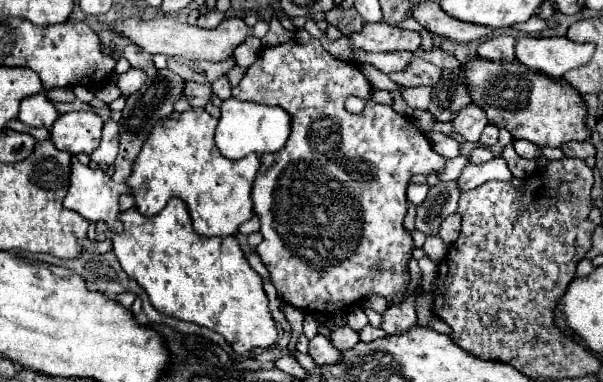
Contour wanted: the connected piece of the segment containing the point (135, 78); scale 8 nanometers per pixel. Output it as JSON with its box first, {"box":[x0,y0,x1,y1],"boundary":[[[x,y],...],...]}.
{"box":[118,68,146,96],"boundary":[[[130,68],[126,74],[120,74],[118,76],[118,88],[122,90],[124,96],[130,96],[130,94],[134,94],[134,92],[140,90],[140,86],[144,84],[144,80],[146,80],[144,70]]]}

